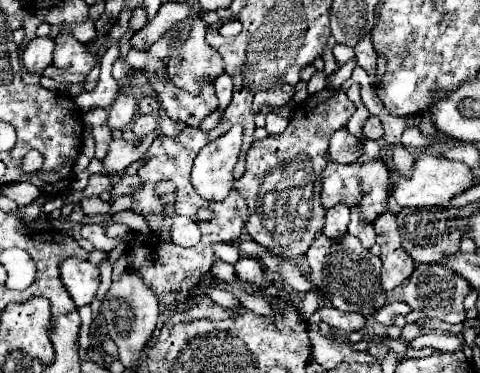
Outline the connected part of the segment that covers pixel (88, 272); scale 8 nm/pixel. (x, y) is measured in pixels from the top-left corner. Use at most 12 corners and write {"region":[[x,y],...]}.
{"region":[[66,259],[60,277],[76,307],[94,301],[100,285],[96,265]]}

